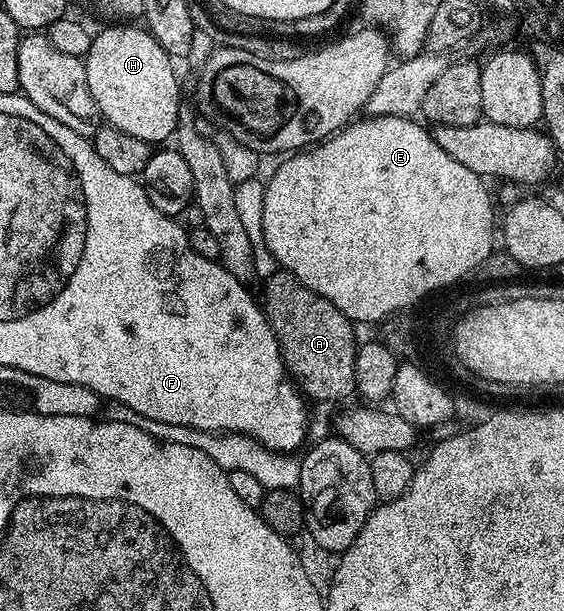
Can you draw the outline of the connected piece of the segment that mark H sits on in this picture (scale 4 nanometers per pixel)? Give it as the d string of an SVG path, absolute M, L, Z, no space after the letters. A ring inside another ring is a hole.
M114 23L111 29L93 34L84 58L88 87L109 124L136 135L136 139L157 143L165 137L173 138L178 128L178 77L174 74L175 62L149 29L134 25Z

